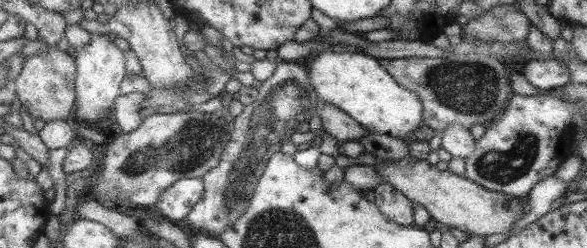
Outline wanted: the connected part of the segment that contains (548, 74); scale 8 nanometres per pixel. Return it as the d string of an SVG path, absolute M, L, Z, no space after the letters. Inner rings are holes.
M551 58L526 61L522 76L526 79L526 84L540 92L565 87L570 82L568 70Z

